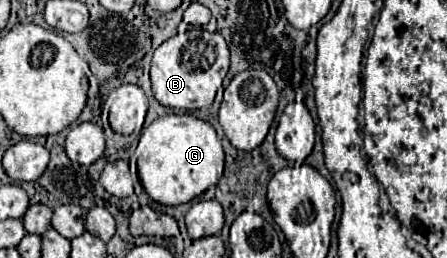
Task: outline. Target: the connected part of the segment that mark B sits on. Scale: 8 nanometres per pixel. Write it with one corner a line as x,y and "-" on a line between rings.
187,29
161,43
151,59
151,85
155,99
173,109
207,109
229,71
229,51
223,35

